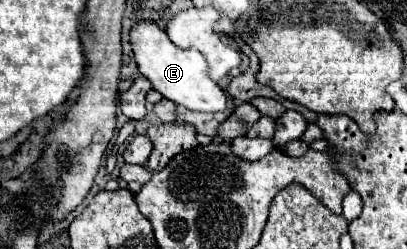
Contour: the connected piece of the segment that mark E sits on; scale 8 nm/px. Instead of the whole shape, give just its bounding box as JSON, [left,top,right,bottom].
[131,20,227,112]

